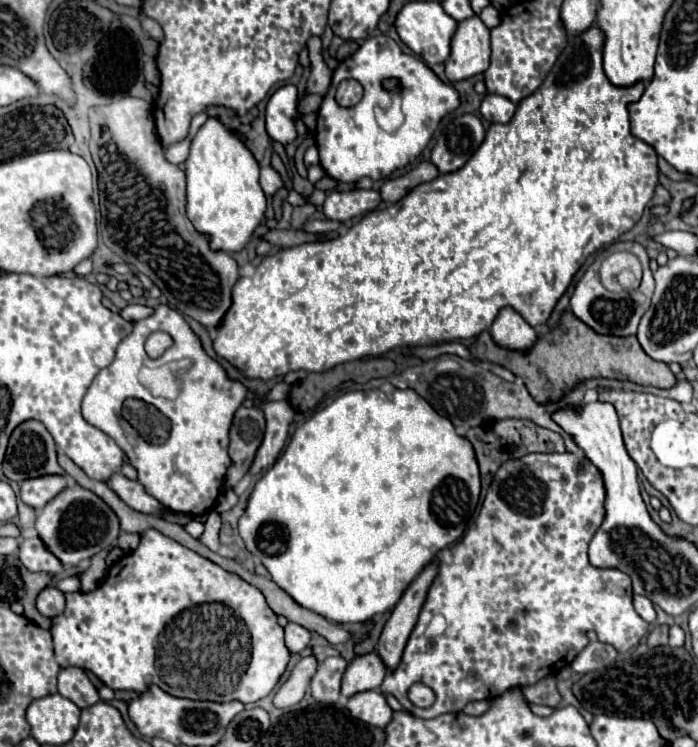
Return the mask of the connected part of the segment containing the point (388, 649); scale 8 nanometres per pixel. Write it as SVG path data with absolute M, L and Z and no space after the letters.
M432 562L420 572L420 576L402 594L400 602L396 604L390 620L386 622L386 626L382 630L382 636L376 646L376 654L382 658L382 662L388 670L396 670L400 664L404 646L418 620L420 608L428 594L428 586L432 584L432 578L436 576L436 570L438 570L438 562Z

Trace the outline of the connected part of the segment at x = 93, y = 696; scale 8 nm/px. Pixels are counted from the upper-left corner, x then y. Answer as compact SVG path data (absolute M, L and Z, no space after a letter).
M62 668L58 674L58 692L64 698L72 700L78 708L88 708L100 702L98 690L82 668Z

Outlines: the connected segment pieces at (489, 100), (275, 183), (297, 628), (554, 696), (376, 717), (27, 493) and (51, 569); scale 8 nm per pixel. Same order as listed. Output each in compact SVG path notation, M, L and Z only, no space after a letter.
M488 94L480 106L480 112L486 120L490 122L500 122L500 124L508 124L516 112L516 104L510 102L504 96L498 94Z
M266 166L266 168L260 168L260 184L264 188L264 192L268 196L272 196L276 190L280 190L284 186L280 174L272 168L272 166Z
M288 622L288 626L284 628L284 634L286 634L286 648L292 654L300 654L310 644L310 632L296 622Z
M548 676L548 678L540 680L538 684L522 688L522 694L528 702L544 704L544 706L550 706L550 708L558 708L560 702L562 702L562 696L556 688L556 676Z
M368 690L360 692L352 698L348 698L348 710L350 714L356 714L362 722L368 722L378 728L386 728L392 720L392 708L388 706L384 694L380 690Z
M30 478L20 484L20 498L26 506L40 510L68 486L66 478Z
M38 536L20 542L20 562L30 572L46 572L54 576L64 570L64 566L60 566L60 560L44 550L44 542L40 542Z

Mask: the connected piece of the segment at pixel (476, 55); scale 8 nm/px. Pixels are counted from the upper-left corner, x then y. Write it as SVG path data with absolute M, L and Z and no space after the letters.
M474 16L460 22L452 38L452 52L446 60L446 78L450 82L466 80L486 72L490 66L490 30Z

